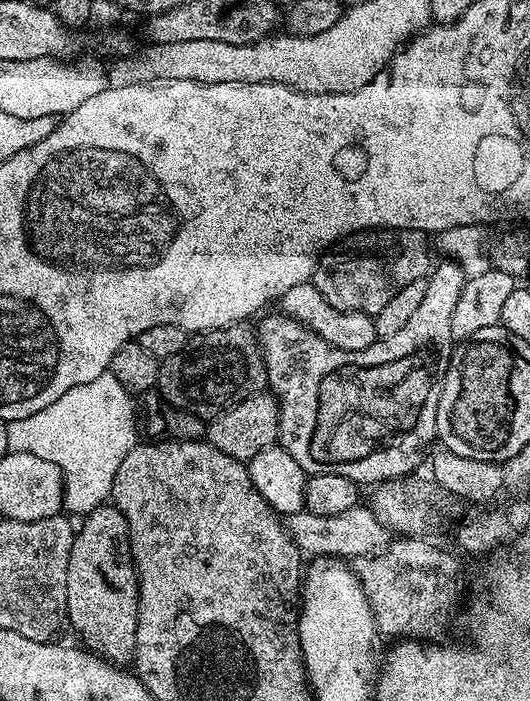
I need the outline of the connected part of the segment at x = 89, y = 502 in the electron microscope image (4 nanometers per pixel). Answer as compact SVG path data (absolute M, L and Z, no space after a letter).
M111 371L104 372L94 378L94 382L66 390L66 394L62 394L58 402L50 402L46 410L38 410L38 414L30 414L30 418L9 420L8 437L11 451L34 454L34 458L46 458L46 462L54 462L54 466L58 466L64 475L64 508L69 513L87 514L94 510L94 506L105 503L111 497L114 474L118 474L122 458L126 458L126 454L130 454L138 442L138 412L134 407L133 393L126 391Z

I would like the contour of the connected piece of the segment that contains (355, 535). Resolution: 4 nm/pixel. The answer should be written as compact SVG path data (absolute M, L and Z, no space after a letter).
M357 506L346 510L346 514L334 514L333 516L314 514L307 510L296 512L287 517L286 527L305 557L348 558L344 556L356 556L355 558L367 558L384 551L390 543L390 529L382 522L378 522L378 518L368 506Z

